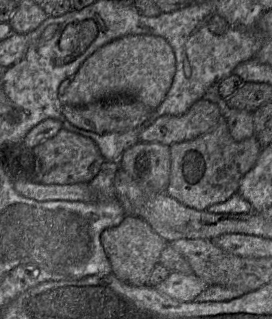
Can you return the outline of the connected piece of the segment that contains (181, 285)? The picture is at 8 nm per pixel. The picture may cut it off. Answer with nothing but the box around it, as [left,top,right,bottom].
[155,271,208,301]

